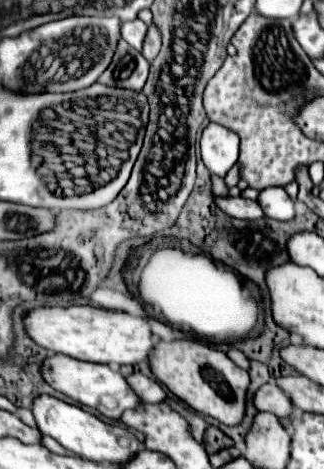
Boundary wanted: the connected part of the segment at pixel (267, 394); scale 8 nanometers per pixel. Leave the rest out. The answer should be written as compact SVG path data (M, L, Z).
M269 382L255 392L253 394L253 404L259 412L271 412L279 418L293 414L291 400L287 398L287 394L279 386L275 386L275 382Z

